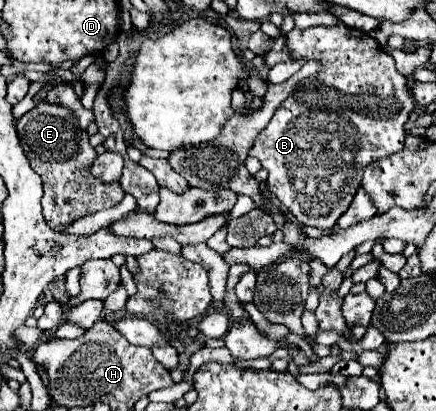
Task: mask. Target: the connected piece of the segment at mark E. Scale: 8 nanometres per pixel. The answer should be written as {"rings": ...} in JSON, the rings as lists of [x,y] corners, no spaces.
{"rings":[[[38,103],[32,111],[20,117],[18,137],[32,169],[42,177],[44,197],[42,209],[50,229],[64,231],[74,221],[92,215],[100,209],[110,209],[124,199],[120,183],[102,183],[88,173],[88,163],[94,161],[96,151],[88,141],[88,133],[78,129],[74,115],[62,105]]]}

